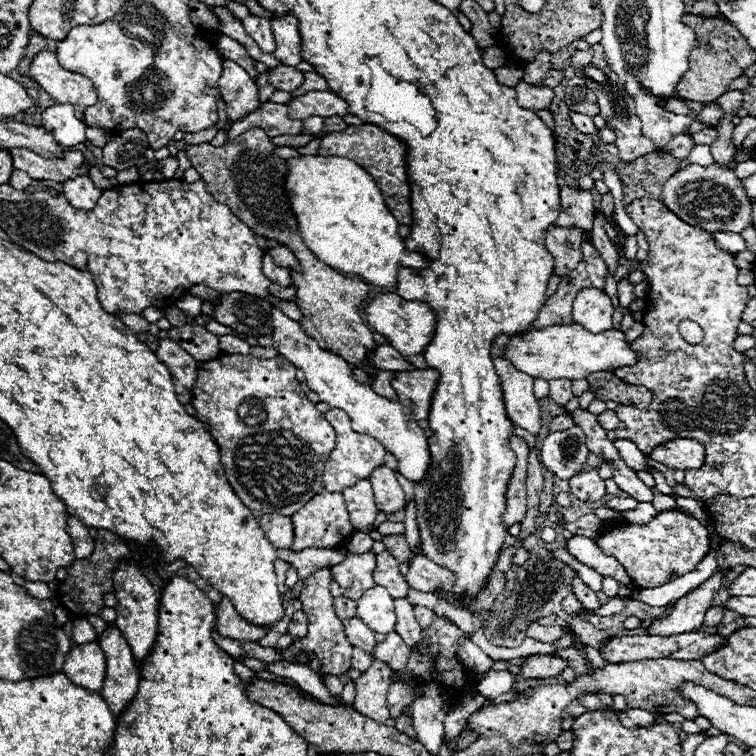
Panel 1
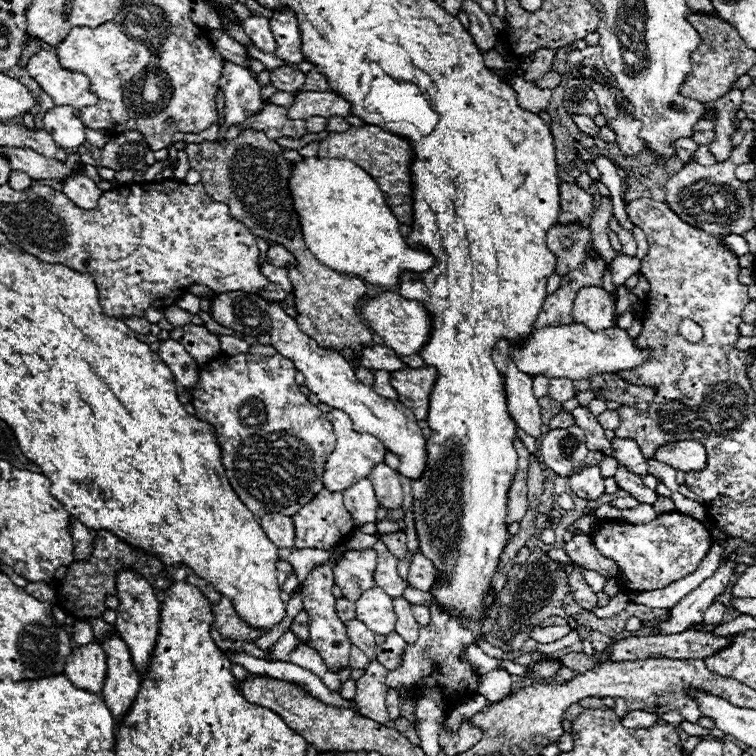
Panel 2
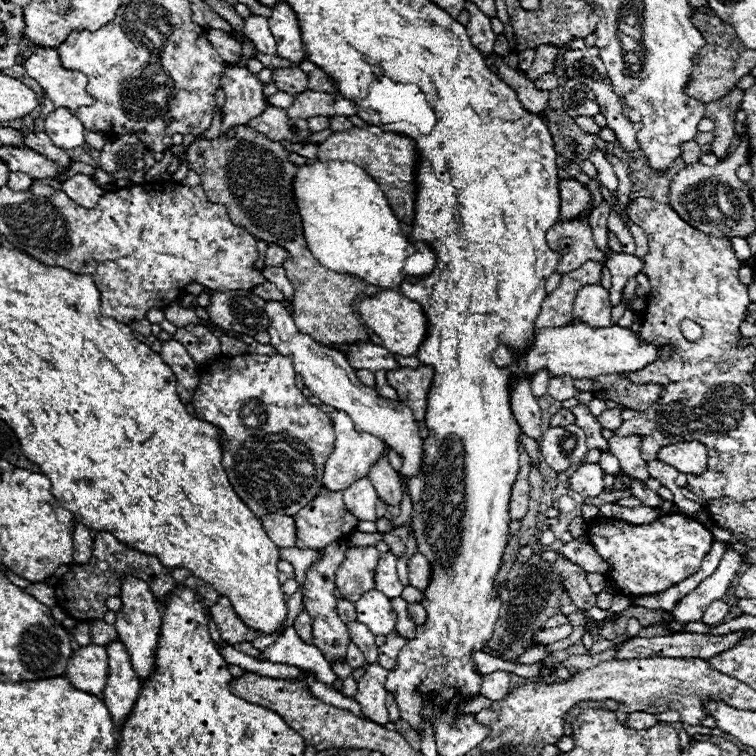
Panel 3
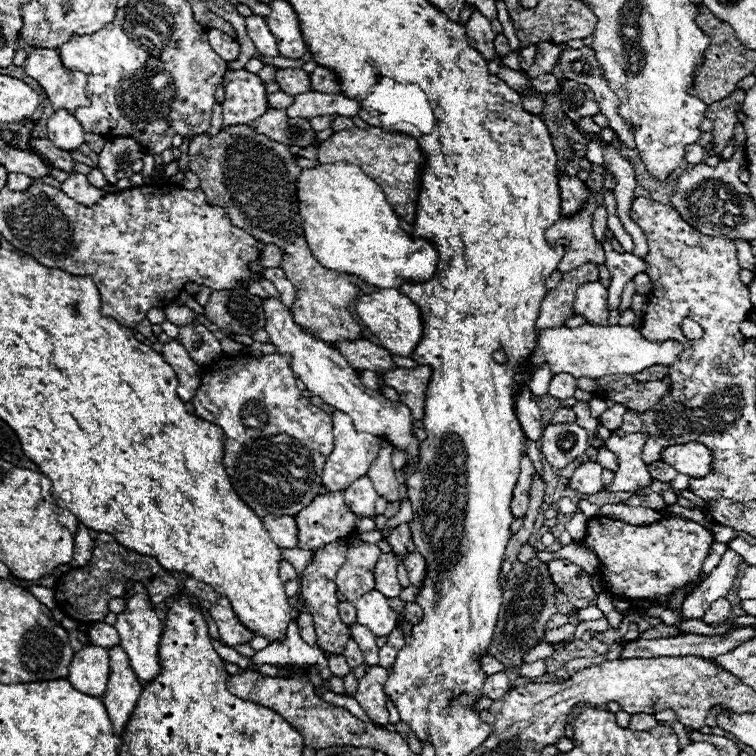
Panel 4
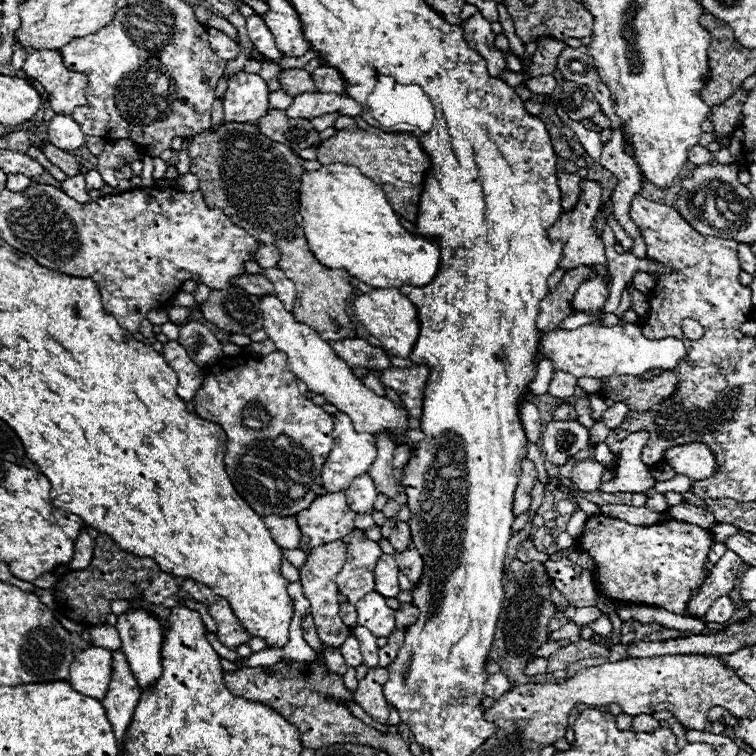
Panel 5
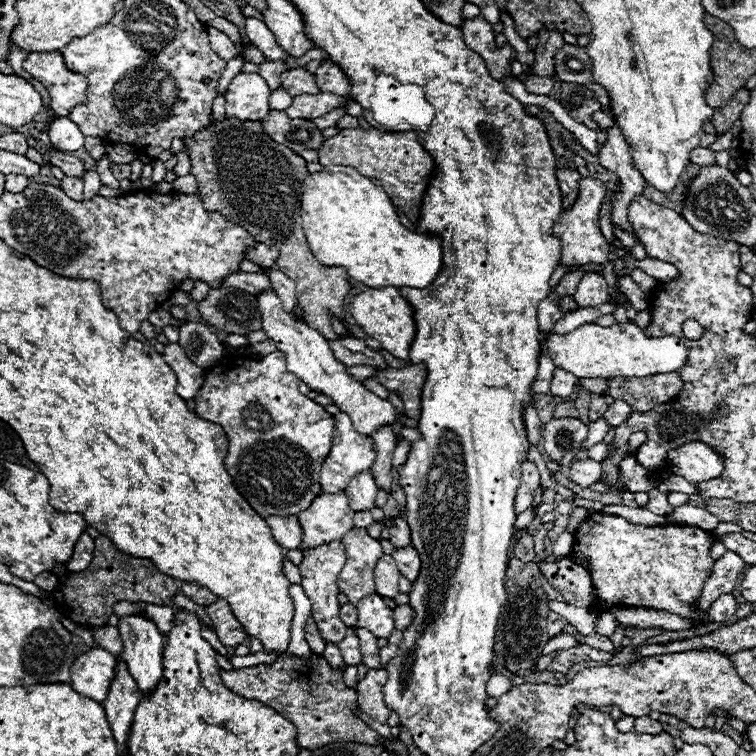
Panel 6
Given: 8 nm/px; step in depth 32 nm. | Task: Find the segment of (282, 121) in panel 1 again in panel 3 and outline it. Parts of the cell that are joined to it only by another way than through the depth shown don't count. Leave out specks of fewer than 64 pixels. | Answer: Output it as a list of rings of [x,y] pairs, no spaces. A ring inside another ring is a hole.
[[[270,104],[266,106],[266,112],[262,112],[262,116],[256,116],[246,126],[262,132],[264,136],[268,136],[270,140],[276,140],[276,142],[278,140],[300,142],[310,134],[306,120],[290,120],[286,116],[284,108],[276,108]]]

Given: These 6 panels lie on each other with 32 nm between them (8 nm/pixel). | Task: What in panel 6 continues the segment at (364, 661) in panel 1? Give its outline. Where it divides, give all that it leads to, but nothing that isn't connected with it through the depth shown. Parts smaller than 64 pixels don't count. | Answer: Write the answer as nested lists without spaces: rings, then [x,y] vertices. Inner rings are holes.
[[[348,632],[348,636],[340,642],[340,652],[342,652],[342,658],[348,666],[358,666],[362,662],[360,642],[358,642],[358,636],[354,632]]]

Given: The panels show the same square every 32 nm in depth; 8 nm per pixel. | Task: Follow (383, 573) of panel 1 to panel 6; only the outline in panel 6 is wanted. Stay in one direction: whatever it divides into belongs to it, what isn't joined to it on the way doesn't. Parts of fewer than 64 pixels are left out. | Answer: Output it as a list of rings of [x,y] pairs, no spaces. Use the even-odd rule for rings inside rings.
[[[384,554],[378,564],[376,564],[376,592],[380,596],[386,596],[386,598],[394,598],[398,594],[398,568],[394,564],[394,558]]]

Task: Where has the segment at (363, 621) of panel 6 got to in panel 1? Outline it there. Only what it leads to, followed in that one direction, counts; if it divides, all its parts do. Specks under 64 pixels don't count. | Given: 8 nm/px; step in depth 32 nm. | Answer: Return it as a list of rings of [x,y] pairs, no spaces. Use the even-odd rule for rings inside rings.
[[[376,586],[366,590],[366,594],[358,600],[356,616],[374,632],[388,634],[394,630],[396,614],[394,614],[394,600],[386,592],[386,588]]]

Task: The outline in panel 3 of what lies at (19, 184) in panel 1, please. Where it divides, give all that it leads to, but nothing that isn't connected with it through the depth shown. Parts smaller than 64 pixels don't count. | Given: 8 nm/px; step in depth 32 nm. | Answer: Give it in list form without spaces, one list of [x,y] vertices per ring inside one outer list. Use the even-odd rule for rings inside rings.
[[[10,172],[6,186],[12,188],[12,190],[26,190],[26,188],[32,186],[32,178],[24,172]]]

